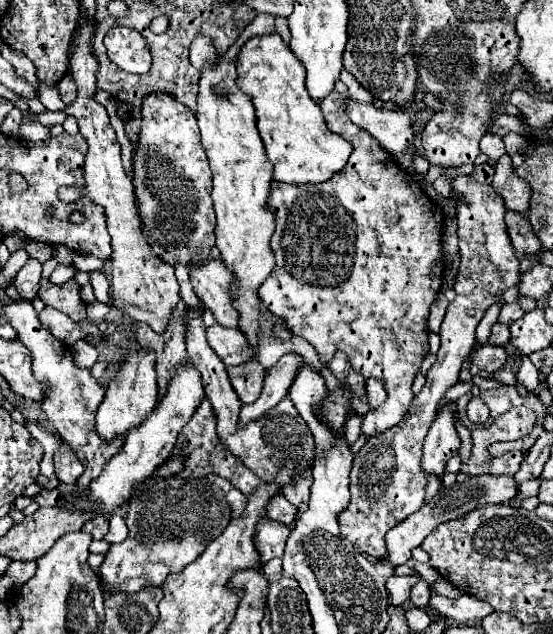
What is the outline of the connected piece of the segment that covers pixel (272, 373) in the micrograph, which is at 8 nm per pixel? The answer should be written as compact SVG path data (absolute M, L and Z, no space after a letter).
M286 354L286 356L282 356L278 360L276 366L266 370L262 394L260 394L260 398L254 404L242 406L238 426L246 426L248 422L260 418L264 412L274 408L286 396L292 380L296 376L298 364L300 364L300 356L298 354Z

